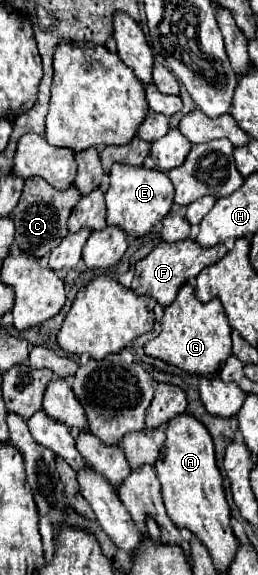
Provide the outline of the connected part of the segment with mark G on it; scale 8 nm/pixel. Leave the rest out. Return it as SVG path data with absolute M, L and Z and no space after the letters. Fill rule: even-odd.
M186 283L180 287L176 301L164 309L162 333L144 345L144 353L168 365L176 365L184 373L212 377L220 371L220 367L224 367L226 359L232 355L230 333L232 329L228 325L220 299L214 299L210 303L200 303L194 297L194 287Z

